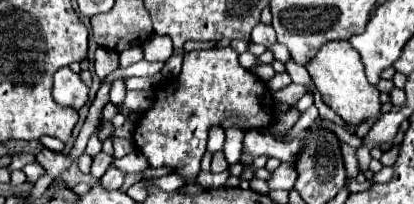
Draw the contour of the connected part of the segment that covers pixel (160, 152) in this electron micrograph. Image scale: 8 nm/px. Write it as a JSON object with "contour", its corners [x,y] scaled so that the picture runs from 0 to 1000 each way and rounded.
{"contour":[[[556,230],[536,240],[488,240],[488,250],[459,250],[444,270],[435,397],[406,397],[377,436],[372,515],[343,554],[329,642],[324,642],[324,711],[329,730],[357,779],[362,819],[420,819],[420,848],[444,868],[454,897],[473,887],[483,848],[483,789],[498,750],[498,681],[502,681],[502,623],[522,583],[546,583],[546,623],[575,623],[580,642],[618,632],[618,623],[647,623],[657,603],[657,466],[628,387],[614,377],[604,348],[594,348],[575,309],[575,260]]]}

